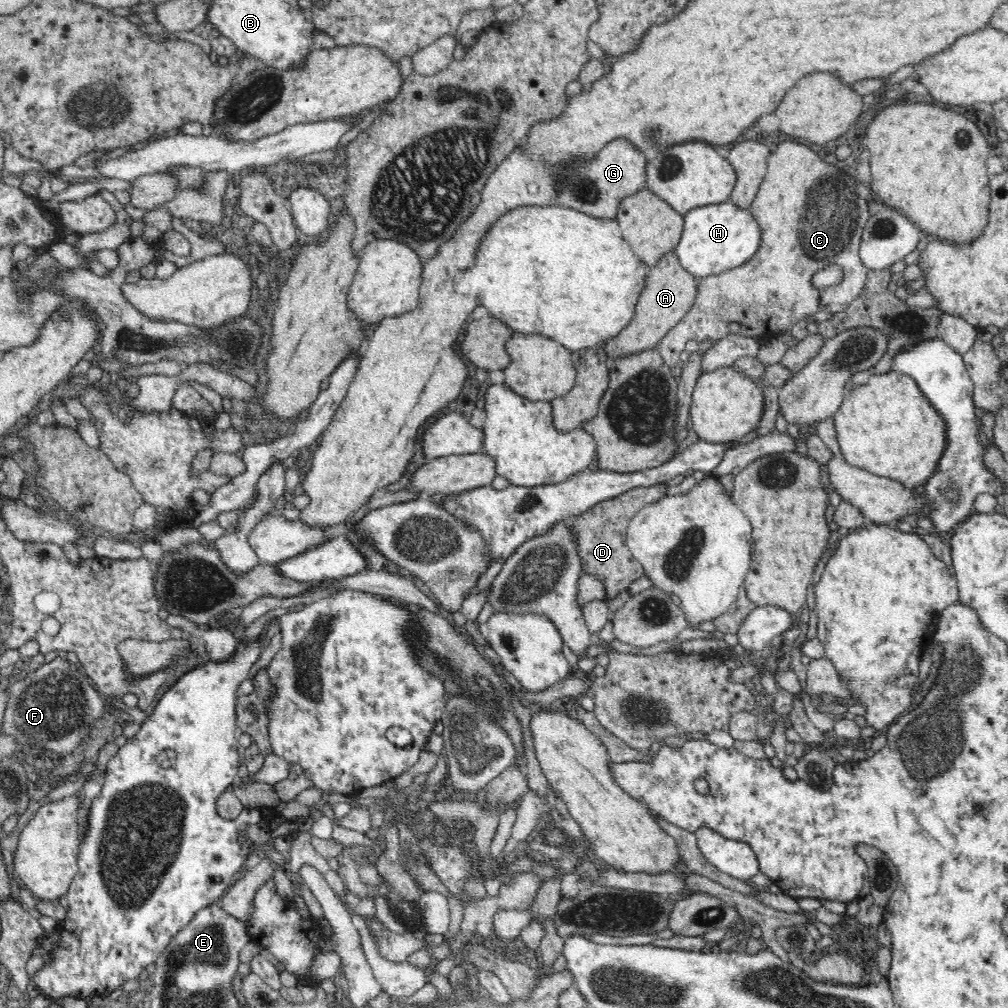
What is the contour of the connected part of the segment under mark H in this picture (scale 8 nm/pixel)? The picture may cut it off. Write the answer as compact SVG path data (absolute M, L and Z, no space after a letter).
M727 201L702 206L684 215L683 231L675 253L681 265L699 280L748 262L756 254L760 243L760 227L751 210L744 211Z

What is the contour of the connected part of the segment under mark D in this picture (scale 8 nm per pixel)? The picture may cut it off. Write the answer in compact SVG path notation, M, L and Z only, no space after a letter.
M659 483L652 487L637 487L627 490L620 496L594 504L592 508L578 515L571 524L571 531L576 537L582 568L586 573L596 575L604 583L608 600L615 599L617 594L628 588L636 578L645 574L645 570L641 568L639 562L626 548L627 538L618 538L616 528L612 528L612 526L616 526L616 516L628 524L628 520L634 518L634 514L640 508L648 506L652 502L658 502L662 496L666 496L668 494L666 488L667 484Z

